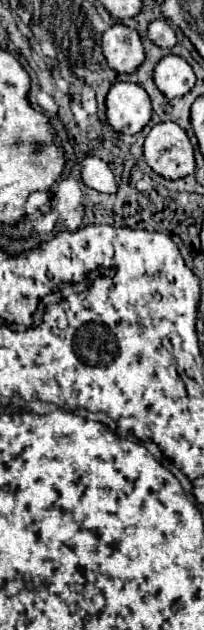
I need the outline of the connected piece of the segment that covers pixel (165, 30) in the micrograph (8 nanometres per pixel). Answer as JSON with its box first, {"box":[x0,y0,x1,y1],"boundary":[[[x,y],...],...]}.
{"box":[148,19,176,49],"boundary":[[[156,19],[148,25],[148,39],[162,49],[172,49],[176,45],[174,29],[164,19]]]}

